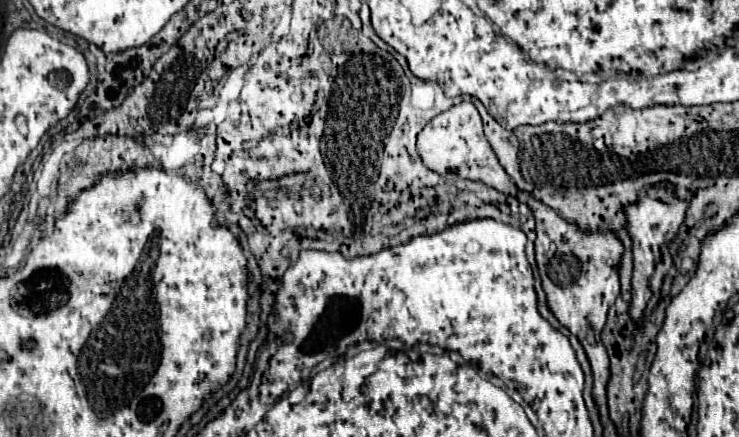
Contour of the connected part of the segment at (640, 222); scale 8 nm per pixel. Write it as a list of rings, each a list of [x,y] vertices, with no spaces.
[[[639,201],[635,205],[627,205],[625,215],[627,215],[627,231],[633,239],[633,299],[631,299],[631,317],[633,321],[641,321],[643,309],[647,305],[647,301],[651,299],[651,291],[649,291],[649,277],[655,271],[655,263],[661,257],[661,249],[665,247],[665,243],[675,237],[683,217],[685,217],[685,203],[679,201]]]

